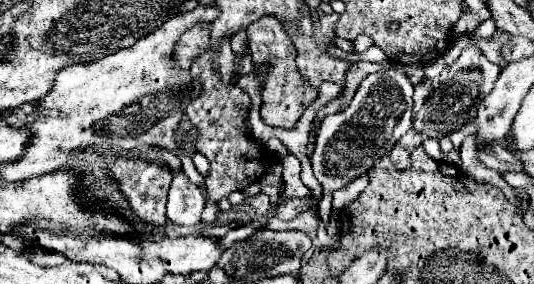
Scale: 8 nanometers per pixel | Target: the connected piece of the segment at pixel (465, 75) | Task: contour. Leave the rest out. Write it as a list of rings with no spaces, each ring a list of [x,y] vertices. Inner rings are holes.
[[[466,48],[466,50],[462,50],[462,54],[458,56],[458,60],[452,66],[448,66],[446,72],[442,74],[442,82],[430,92],[430,96],[424,100],[422,108],[416,112],[414,130],[418,134],[426,136],[426,138],[436,138],[436,140],[440,140],[444,136],[450,136],[454,132],[450,138],[452,138],[454,150],[460,150],[462,142],[468,136],[476,138],[476,130],[478,130],[478,126],[472,122],[474,116],[476,116],[474,100],[468,100],[462,94],[490,94],[492,88],[494,88],[494,82],[496,82],[498,74],[500,74],[500,70],[502,68],[498,64],[488,62],[486,56],[478,48]]]

